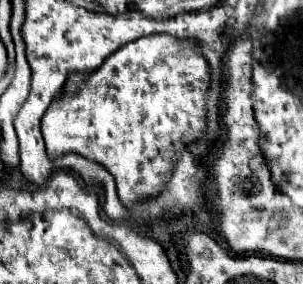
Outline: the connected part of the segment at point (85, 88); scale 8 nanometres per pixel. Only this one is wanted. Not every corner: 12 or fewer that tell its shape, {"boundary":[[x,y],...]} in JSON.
{"boundary":[[166,33],[70,73],[48,157],[174,161],[206,131],[210,65]]}

